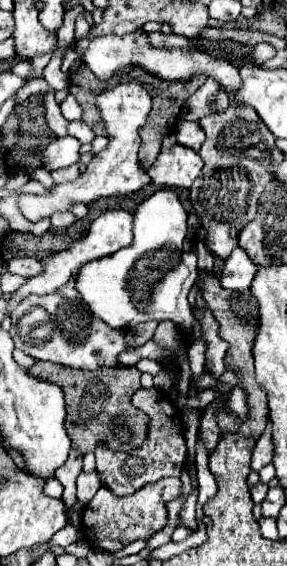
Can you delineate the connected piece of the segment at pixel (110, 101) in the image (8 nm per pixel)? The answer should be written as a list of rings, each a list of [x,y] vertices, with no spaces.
[[[136,80],[122,82],[116,88],[102,92],[98,96],[98,108],[110,138],[108,148],[96,154],[96,158],[86,166],[86,170],[76,180],[68,184],[56,184],[52,186],[48,194],[42,194],[42,196],[20,194],[18,198],[20,214],[30,222],[38,222],[42,218],[50,218],[54,212],[70,212],[74,204],[90,204],[90,202],[96,202],[98,198],[126,196],[144,188],[148,182],[144,182],[146,174],[142,172],[138,159],[138,150],[141,146],[138,132],[150,114],[150,106],[152,106],[152,100],[148,92]]]

